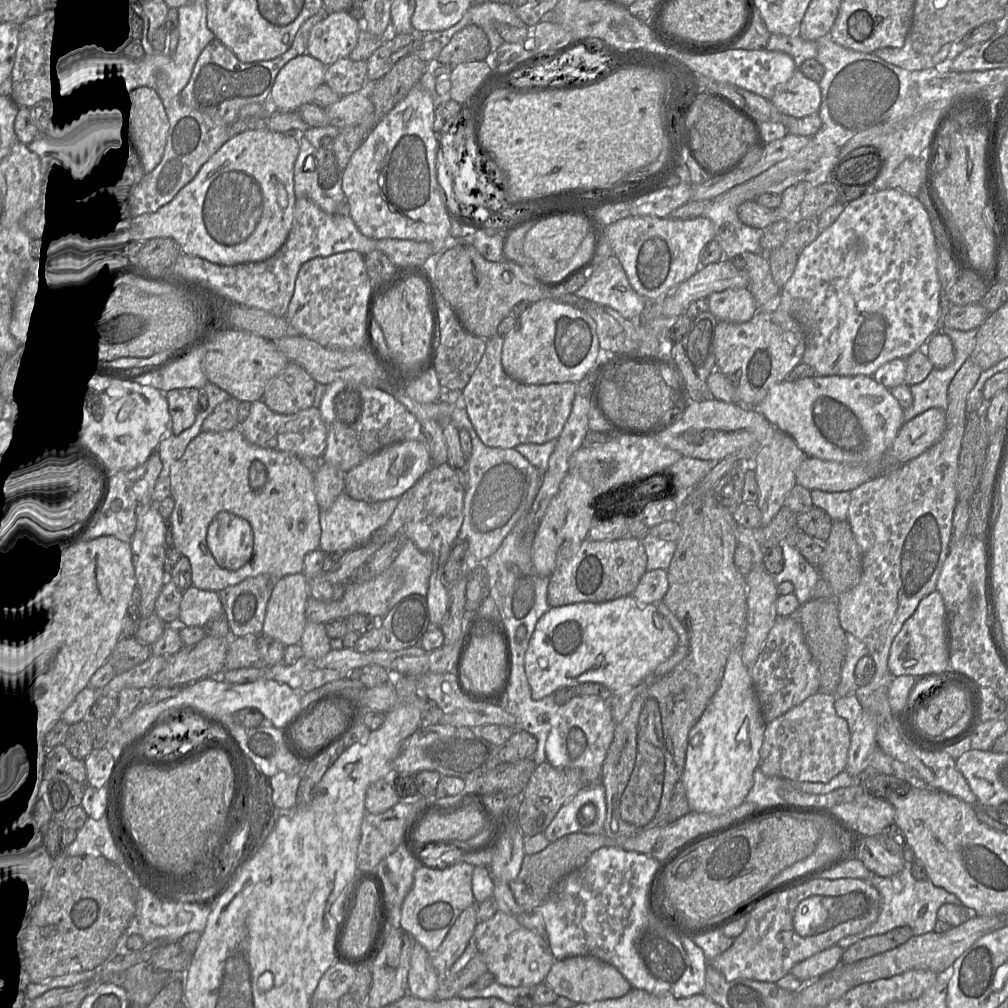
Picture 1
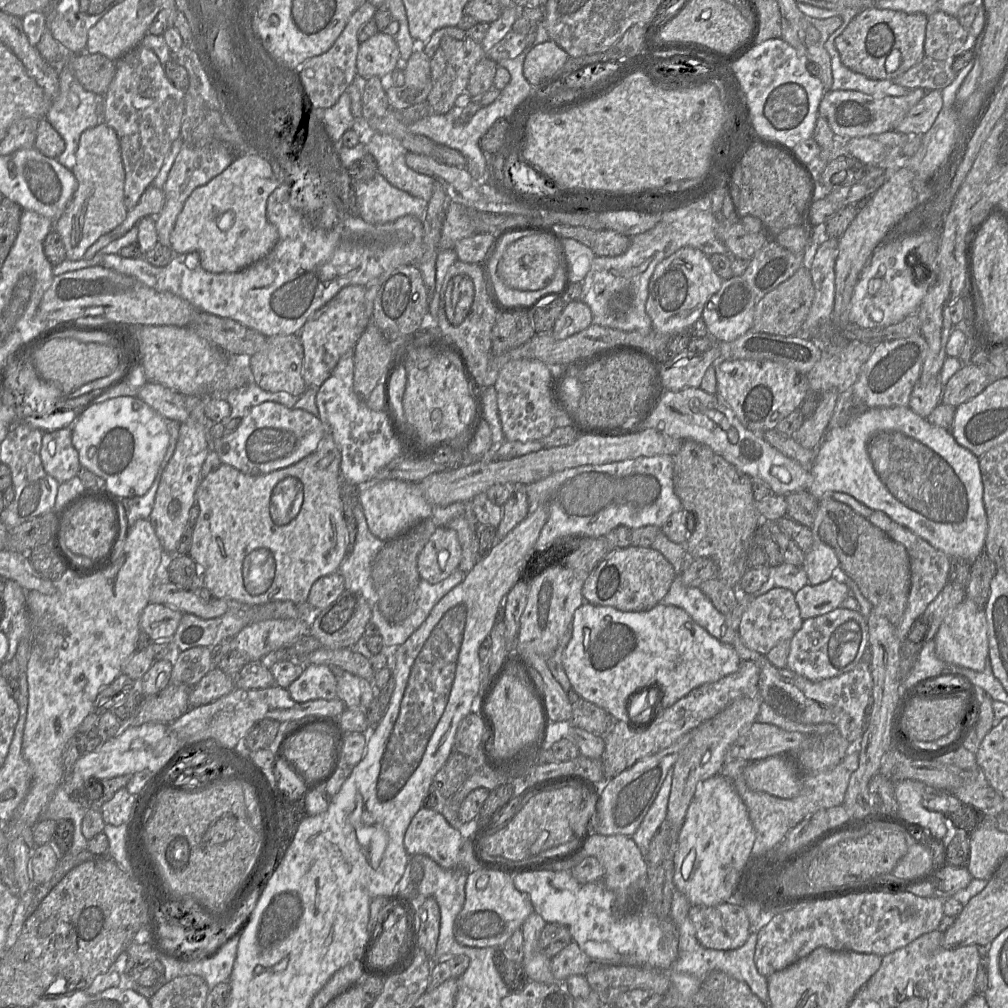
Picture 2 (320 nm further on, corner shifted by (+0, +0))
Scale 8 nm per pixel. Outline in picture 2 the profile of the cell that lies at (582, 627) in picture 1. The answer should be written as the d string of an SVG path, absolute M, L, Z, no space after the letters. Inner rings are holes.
M584 603L575 611L571 627L572 637L563 651L562 664L571 682L572 688L581 696L582 699L590 701L598 705L599 707L605 709L611 715L611 718L613 720L625 722L631 727L646 727L653 715L653 711L655 711L657 715L661 708L666 709L671 707L678 700L690 693L693 689L707 683L716 682L721 678L736 672L740 663L742 662L739 655L731 645L720 642L718 639L713 637L706 629L697 624L684 609L673 605L664 605L663 603L660 603L646 611L620 611L610 606ZM645 689L649 689L651 697L658 699L657 702L659 702L659 705L662 706L660 707L659 705L655 705L653 707L653 711L650 713L649 717L645 721L639 719L638 716L633 716L633 718L630 718L627 708L630 698L633 695L640 693L641 691L645 691Z

